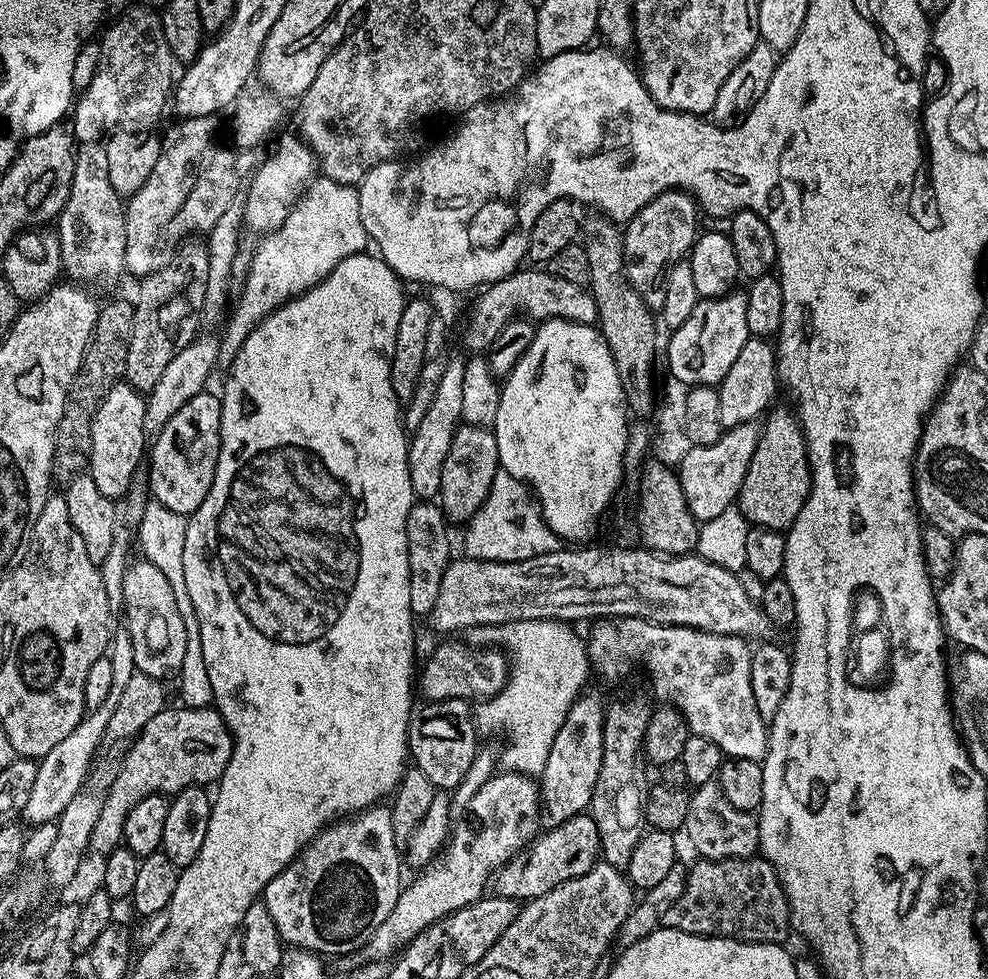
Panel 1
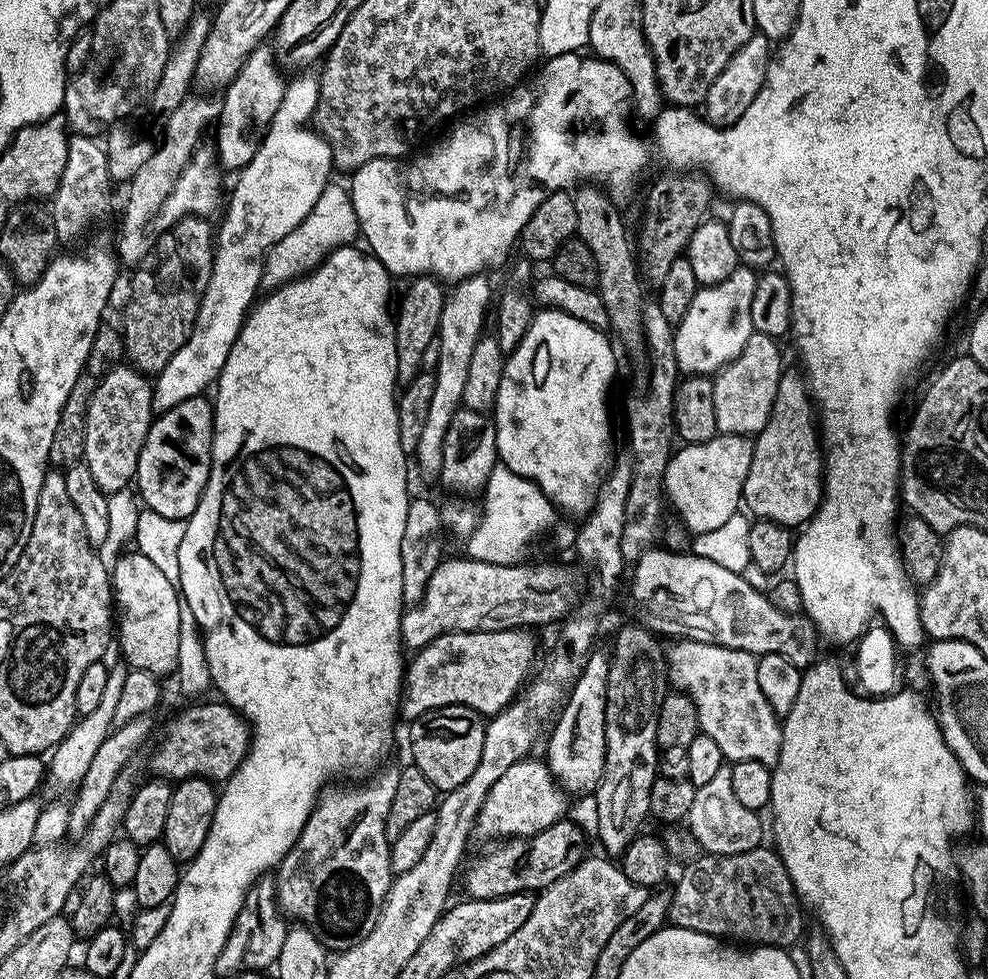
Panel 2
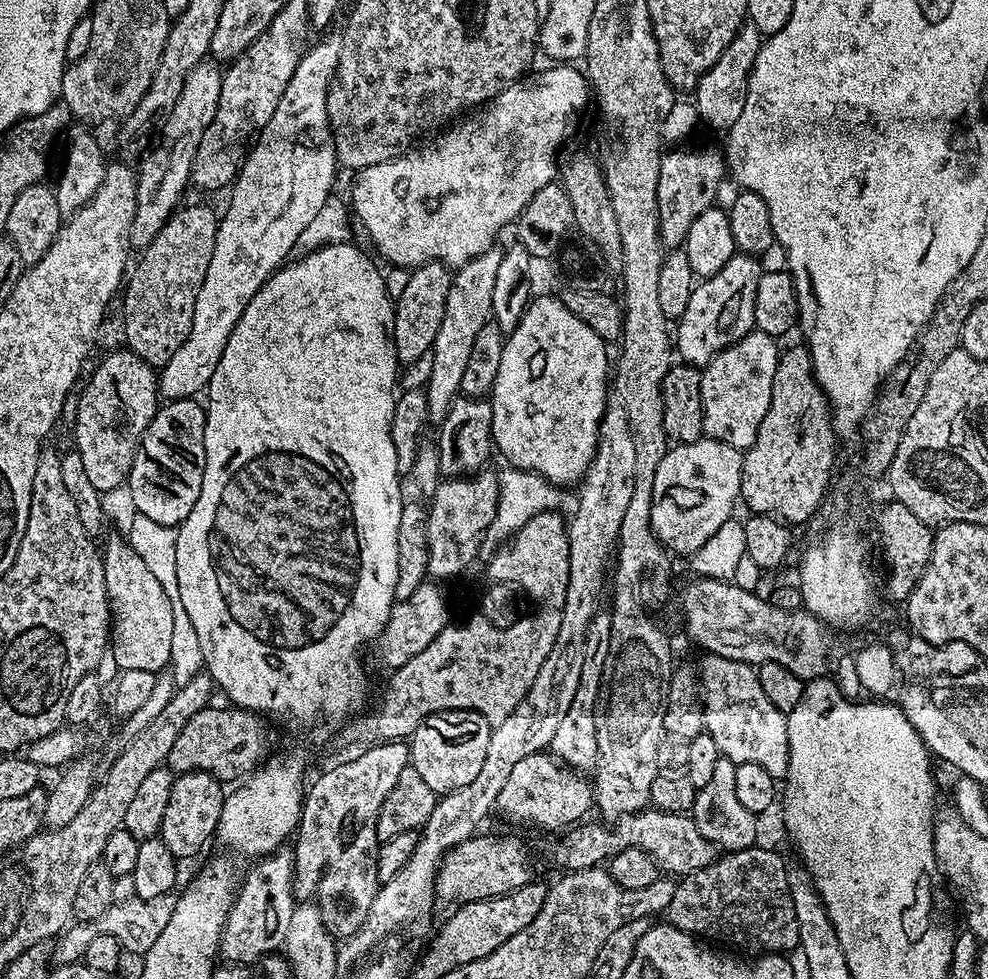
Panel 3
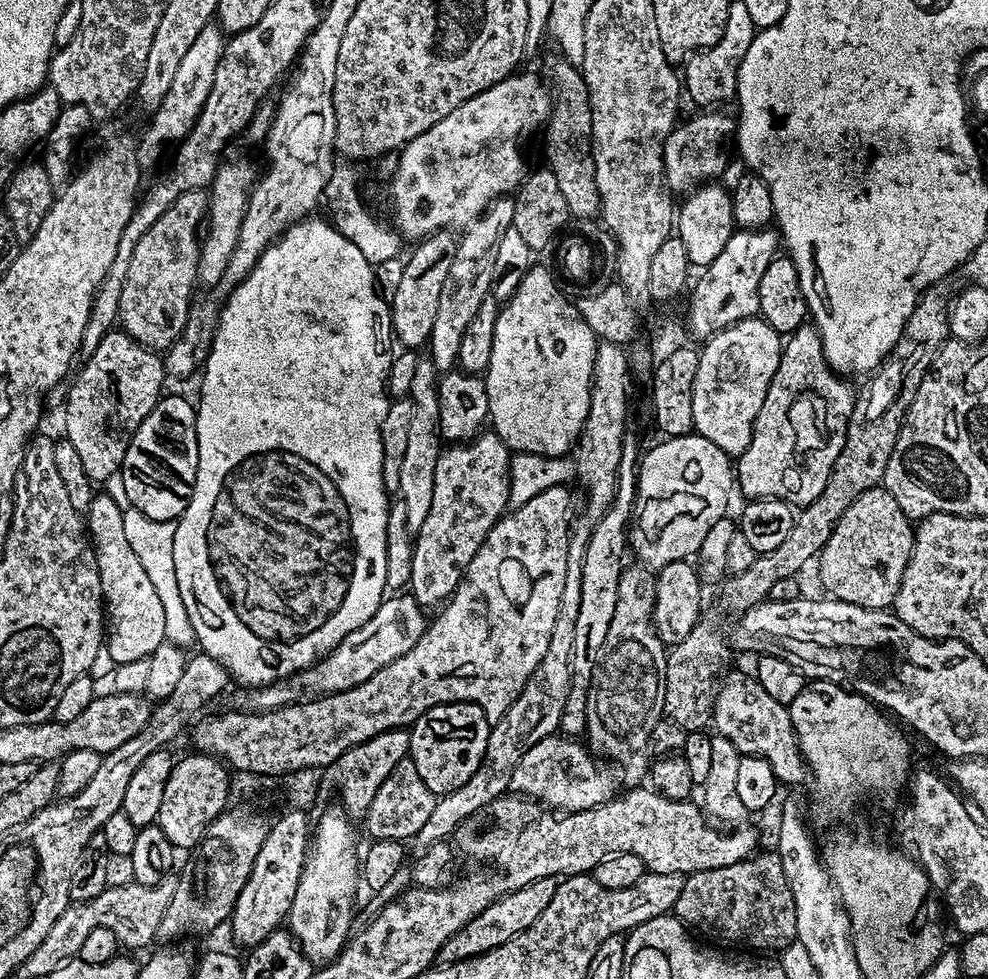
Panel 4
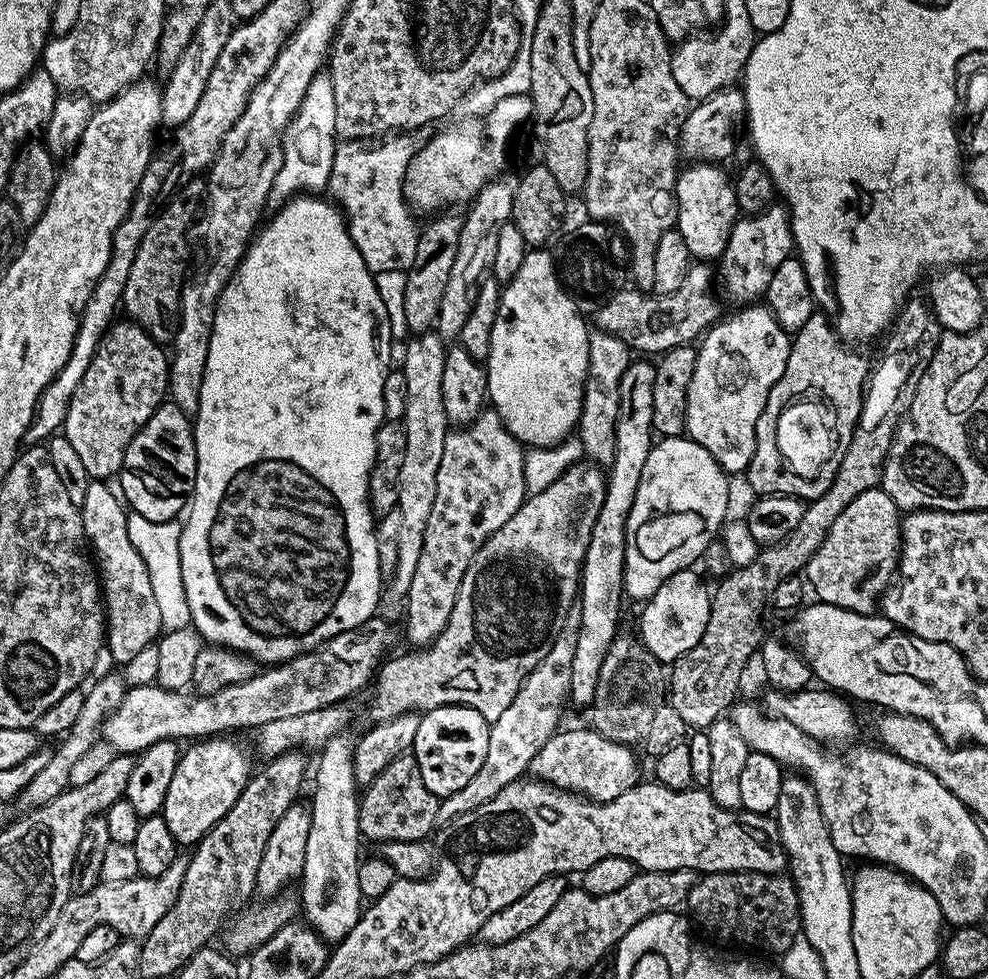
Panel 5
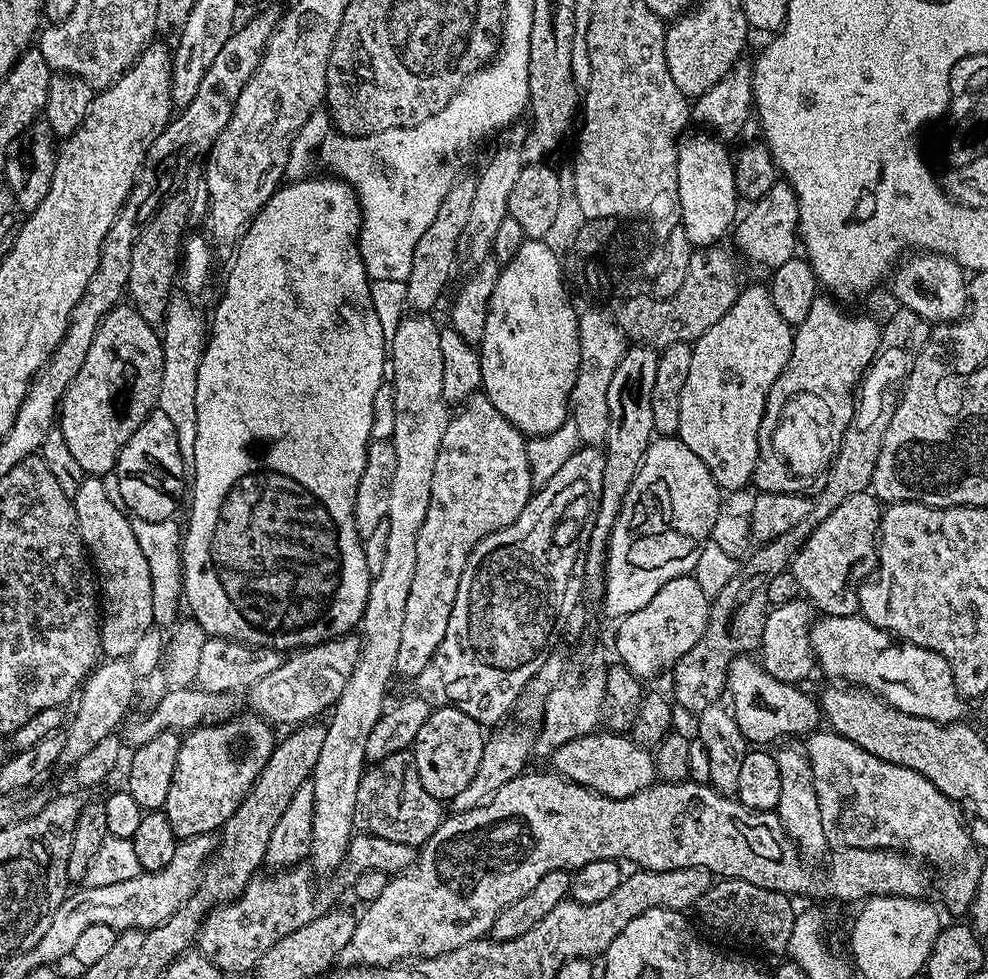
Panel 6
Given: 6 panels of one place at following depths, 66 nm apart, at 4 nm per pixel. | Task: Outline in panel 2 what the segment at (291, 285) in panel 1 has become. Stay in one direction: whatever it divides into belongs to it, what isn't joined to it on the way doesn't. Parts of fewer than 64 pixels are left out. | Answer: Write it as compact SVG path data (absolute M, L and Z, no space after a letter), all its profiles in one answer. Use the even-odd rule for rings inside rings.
M329 182L322 190L318 202L310 214L282 242L275 244L270 250L268 260L264 264L264 278L262 281L265 289L271 290L280 287L281 284L289 284L297 276L312 271L322 264L335 248L342 248L353 243L357 239L360 223L354 214L352 205L352 193L347 187L339 188L335 182Z

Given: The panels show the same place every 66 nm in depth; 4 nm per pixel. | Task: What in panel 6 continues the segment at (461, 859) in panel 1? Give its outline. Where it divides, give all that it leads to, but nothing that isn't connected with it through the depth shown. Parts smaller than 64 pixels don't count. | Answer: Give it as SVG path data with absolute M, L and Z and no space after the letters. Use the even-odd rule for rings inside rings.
M611 730L594 731L589 736L568 740L551 753L550 760L556 775L615 800L630 798L652 787L658 780L653 753L627 735Z

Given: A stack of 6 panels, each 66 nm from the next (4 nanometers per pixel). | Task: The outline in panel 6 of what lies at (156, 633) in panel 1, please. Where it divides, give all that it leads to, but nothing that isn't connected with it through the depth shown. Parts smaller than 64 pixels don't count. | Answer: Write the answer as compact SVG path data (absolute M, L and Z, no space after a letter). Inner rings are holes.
M88 476L84 479L74 503L80 536L98 577L98 600L102 605L100 650L107 659L122 660L130 656L142 634L153 625L150 566L146 562L146 554L142 554L142 546L138 546L138 538L134 538L132 520L120 504L110 500L101 477Z

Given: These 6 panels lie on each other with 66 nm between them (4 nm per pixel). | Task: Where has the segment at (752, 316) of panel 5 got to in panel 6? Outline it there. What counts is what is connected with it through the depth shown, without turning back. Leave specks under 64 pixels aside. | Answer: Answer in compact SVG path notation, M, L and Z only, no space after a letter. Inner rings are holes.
M756 282L753 288L745 287L728 313L718 318L718 322L714 322L714 326L710 326L710 330L706 330L706 334L702 334L692 344L690 375L686 377L686 386L682 390L678 439L694 450L702 462L706 462L706 470L710 470L721 490L728 491L729 488L736 492L753 483L756 459L760 453L760 427L766 398L770 394L770 386L774 386L778 374L782 374L790 358L793 335L793 325L788 324L782 314L778 314L767 287Z

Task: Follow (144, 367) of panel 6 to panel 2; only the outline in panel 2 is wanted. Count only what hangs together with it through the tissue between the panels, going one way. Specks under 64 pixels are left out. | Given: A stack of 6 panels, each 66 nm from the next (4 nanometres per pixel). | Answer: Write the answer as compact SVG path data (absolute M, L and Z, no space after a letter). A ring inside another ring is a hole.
M124 362L110 367L97 379L84 418L82 463L94 474L98 490L111 494L129 487L135 481L138 454L154 419L149 377Z

